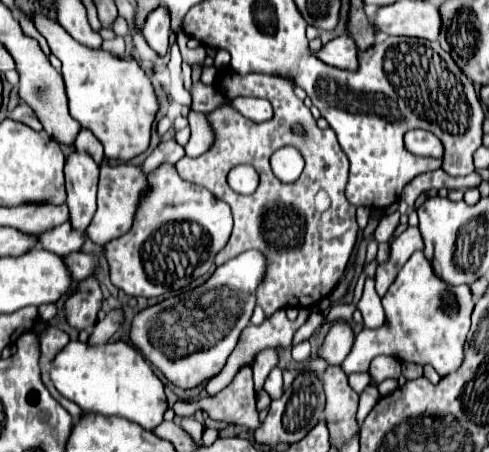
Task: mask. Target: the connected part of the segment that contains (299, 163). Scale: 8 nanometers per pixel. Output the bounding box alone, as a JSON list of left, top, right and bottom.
[271,147,303,181]

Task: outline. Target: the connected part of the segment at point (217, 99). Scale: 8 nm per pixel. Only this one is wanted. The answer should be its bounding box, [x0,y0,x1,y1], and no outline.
[191,81,225,113]

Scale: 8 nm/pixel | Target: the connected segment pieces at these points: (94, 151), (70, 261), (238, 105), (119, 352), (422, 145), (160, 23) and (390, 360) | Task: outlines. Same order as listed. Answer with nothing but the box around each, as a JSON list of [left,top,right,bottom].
[[75,129,103,163],[63,251,97,281],[233,97,273,121],[49,341,167,431],[405,129,443,157],[143,7,171,57],[369,357,401,383]]

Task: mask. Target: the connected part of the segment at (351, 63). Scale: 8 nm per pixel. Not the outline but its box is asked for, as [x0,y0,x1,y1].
[311,35,357,71]

